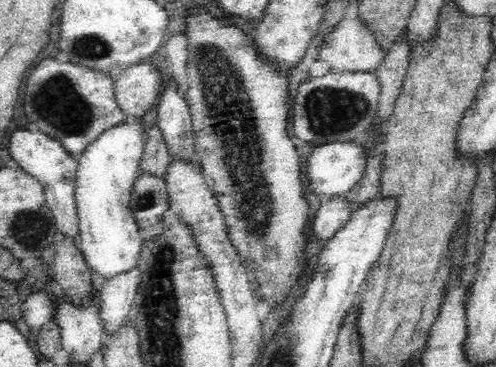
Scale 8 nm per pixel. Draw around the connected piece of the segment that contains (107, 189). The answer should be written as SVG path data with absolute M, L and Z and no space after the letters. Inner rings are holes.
M135 121L123 122L121 125L104 131L89 147L79 156L78 170L76 171L76 212L79 218L79 235L74 239L80 249L89 269L99 273L105 279L122 276L138 267L139 257L143 255L142 245L144 239L139 234L134 211L131 206L132 189L140 173L140 161L143 153L145 126Z

